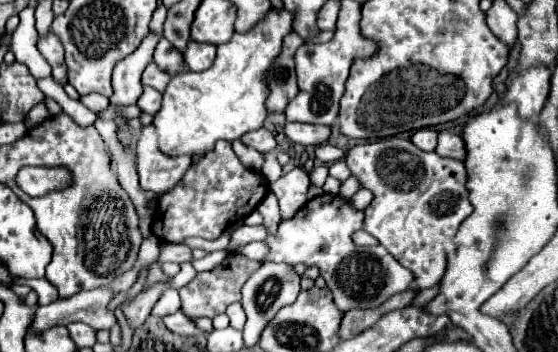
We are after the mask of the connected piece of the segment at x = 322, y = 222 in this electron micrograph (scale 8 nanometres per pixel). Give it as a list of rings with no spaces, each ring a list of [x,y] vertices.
[[[322,194],[310,202],[306,202],[298,214],[286,222],[280,222],[276,234],[268,234],[268,256],[270,262],[288,262],[298,264],[304,262],[306,266],[318,266],[326,286],[334,296],[334,304],[342,310],[354,308],[376,308],[386,302],[390,296],[404,292],[412,274],[396,262],[382,246],[374,248],[358,248],[352,242],[352,232],[362,230],[364,212],[354,210],[348,202],[340,196]]]

